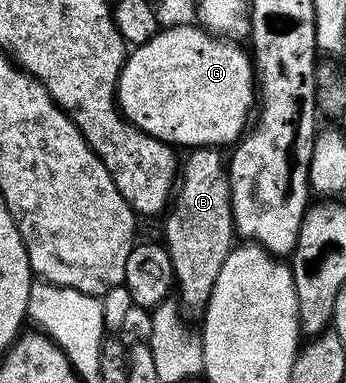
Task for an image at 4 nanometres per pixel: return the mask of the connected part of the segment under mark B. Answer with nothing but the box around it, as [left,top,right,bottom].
[163,148,235,313]

